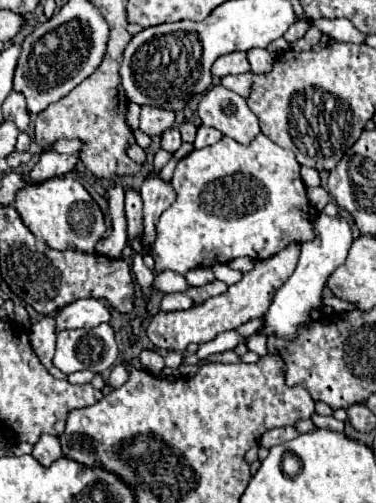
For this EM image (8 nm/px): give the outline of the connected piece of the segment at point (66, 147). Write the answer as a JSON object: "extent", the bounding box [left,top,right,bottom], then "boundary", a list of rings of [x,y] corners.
{"extent":[29,141,79,185],"boundary":[[[59,141],[55,147],[43,151],[39,163],[31,169],[29,183],[37,185],[53,177],[63,177],[65,173],[73,171],[73,167],[79,163],[79,141]]]}

